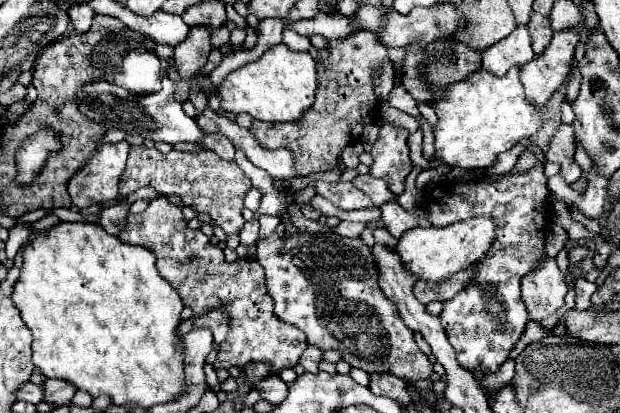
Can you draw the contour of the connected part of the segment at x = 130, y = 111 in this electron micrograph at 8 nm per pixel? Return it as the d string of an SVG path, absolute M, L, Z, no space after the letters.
M169 78L161 80L161 90L153 94L131 94L123 90L121 86L109 84L109 82L95 82L95 84L85 84L85 88L77 96L79 100L79 110L89 116L91 120L99 122L107 130L111 128L121 128L127 134L139 134L141 138L149 138L153 142L191 142L197 144L207 136L193 118L189 118L183 112L183 104L175 100L175 88Z

